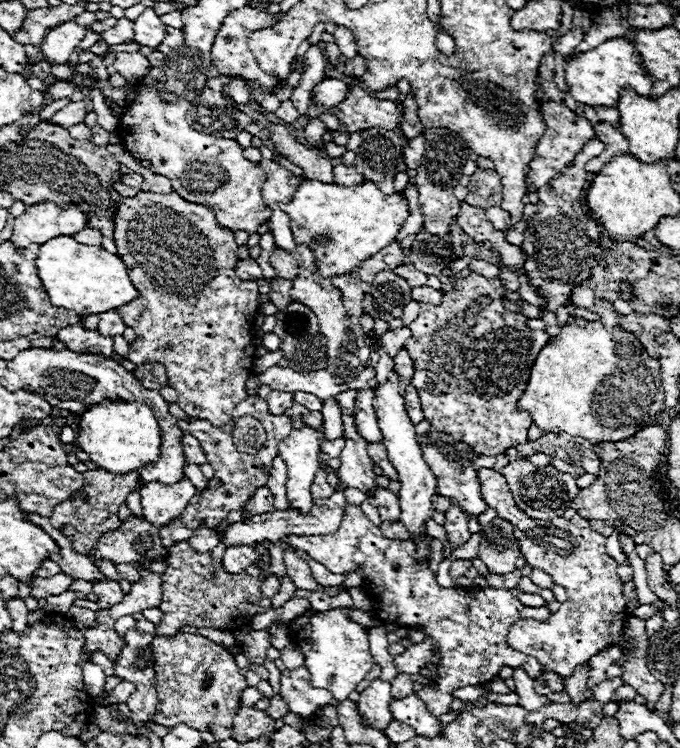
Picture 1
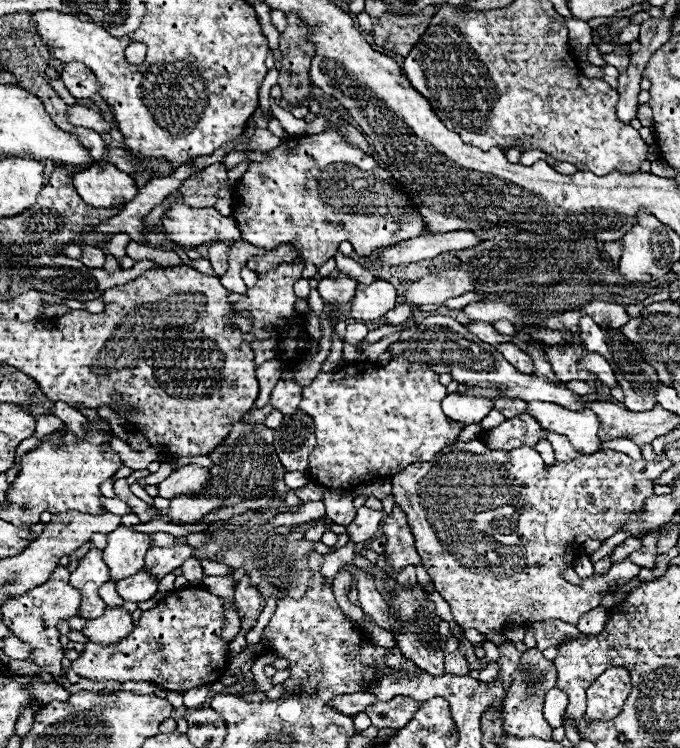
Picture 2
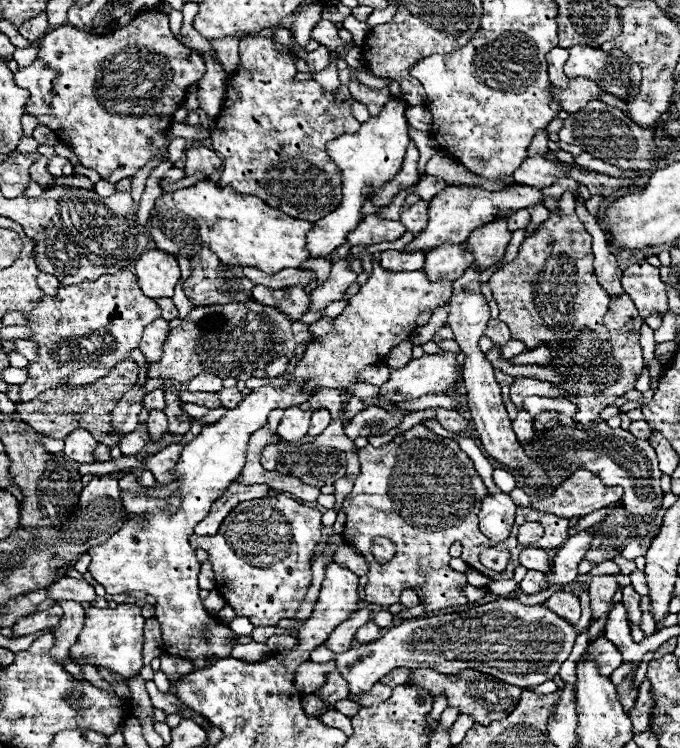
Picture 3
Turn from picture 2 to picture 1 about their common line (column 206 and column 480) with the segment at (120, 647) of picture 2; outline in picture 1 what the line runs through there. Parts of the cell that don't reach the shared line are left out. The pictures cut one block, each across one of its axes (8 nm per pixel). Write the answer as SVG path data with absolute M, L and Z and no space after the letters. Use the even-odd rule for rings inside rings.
M348 504L344 510L344 520L340 528L328 536L293 536L292 546L308 552L310 558L320 562L332 574L350 574L362 566L364 582L368 582L366 592L374 598L374 612L380 624L398 624L410 628L422 628L426 640L418 644L420 654L404 656L412 664L412 674L428 666L434 646L440 646L440 680L438 690L422 688L416 692L426 708L434 714L450 712L452 690L462 686L488 684L492 678L498 678L502 666L524 668L532 678L538 678L542 672L540 662L528 654L516 652L510 648L506 636L508 628L520 619L534 619L544 622L550 616L546 608L528 608L524 606L510 590L506 588L486 588L486 590L464 590L464 588L442 588L436 582L428 562L416 560L416 544L406 540L386 538L376 524L372 524L364 512ZM422 658L422 660L420 660Z

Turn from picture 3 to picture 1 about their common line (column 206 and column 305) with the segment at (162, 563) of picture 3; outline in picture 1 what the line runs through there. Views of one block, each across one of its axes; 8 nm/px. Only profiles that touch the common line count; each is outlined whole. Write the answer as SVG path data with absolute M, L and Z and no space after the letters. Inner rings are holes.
M308 426L292 430L278 444L278 456L286 462L288 468L286 494L290 506L302 514L308 514L312 508L310 486L320 468L320 434ZM344 608L328 612L308 610L290 622L290 632L292 640L298 642L300 648L306 648L302 654L306 660L304 666L312 674L312 686L330 690L336 700L346 700L348 694L356 690L356 686L364 680L366 672L376 664L368 648L366 628L352 622Z

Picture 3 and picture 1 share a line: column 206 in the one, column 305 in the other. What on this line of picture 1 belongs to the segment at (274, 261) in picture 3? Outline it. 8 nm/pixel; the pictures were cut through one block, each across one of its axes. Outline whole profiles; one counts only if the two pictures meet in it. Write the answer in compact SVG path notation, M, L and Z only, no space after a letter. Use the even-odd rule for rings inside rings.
M304 180L292 202L284 204L292 224L294 242L316 254L316 270L324 278L350 272L378 250L386 248L408 218L408 202L404 196L386 196L374 182L366 180L358 186L324 184L320 180Z

